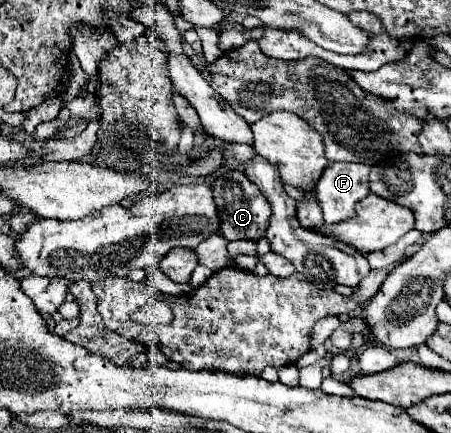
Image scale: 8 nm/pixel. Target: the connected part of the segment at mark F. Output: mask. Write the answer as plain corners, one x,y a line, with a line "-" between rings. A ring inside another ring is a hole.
330,163
326,167
326,171
322,173
316,185
316,197
324,213
324,225
334,225
344,219
352,219
352,215
356,213
354,211
356,201
364,199
370,193
368,173
370,173
370,167
364,163

